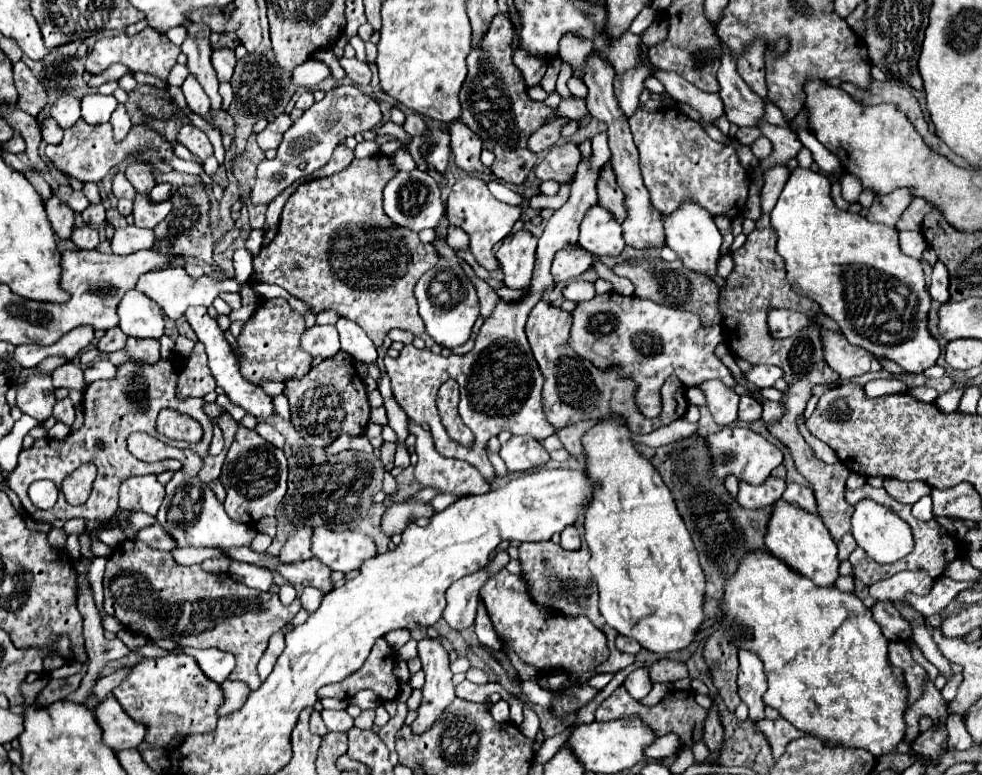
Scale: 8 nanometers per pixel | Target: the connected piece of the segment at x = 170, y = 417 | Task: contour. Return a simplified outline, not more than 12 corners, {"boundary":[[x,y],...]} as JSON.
{"boundary":[[174,409],[160,411],[156,429],[168,439],[196,443],[202,425]]}

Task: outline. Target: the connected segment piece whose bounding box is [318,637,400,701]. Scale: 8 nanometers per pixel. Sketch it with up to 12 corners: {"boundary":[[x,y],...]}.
{"boundary":[[384,637],[366,663],[318,697],[350,699],[370,689],[382,701],[396,699],[394,649]]}

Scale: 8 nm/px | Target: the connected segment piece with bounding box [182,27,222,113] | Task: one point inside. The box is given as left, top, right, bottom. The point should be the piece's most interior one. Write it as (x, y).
(196, 47)

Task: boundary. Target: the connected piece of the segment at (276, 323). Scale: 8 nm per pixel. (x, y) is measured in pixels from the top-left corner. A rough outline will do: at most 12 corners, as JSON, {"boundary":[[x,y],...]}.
{"boundary":[[262,299],[236,337],[244,379],[300,379],[304,319]]}

